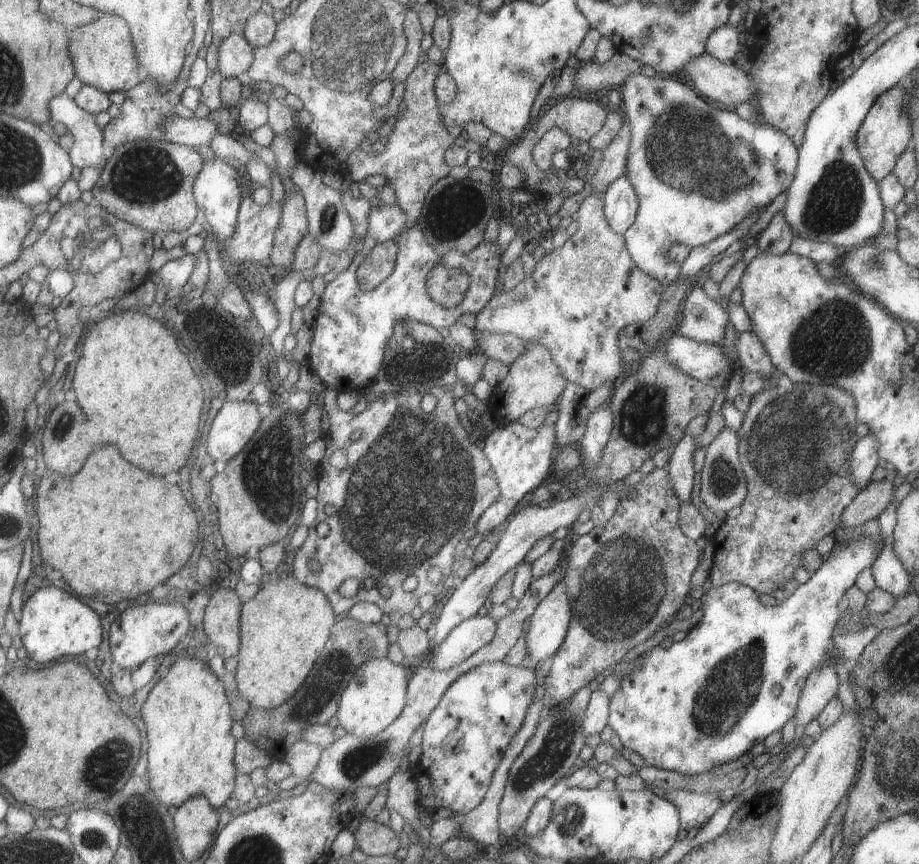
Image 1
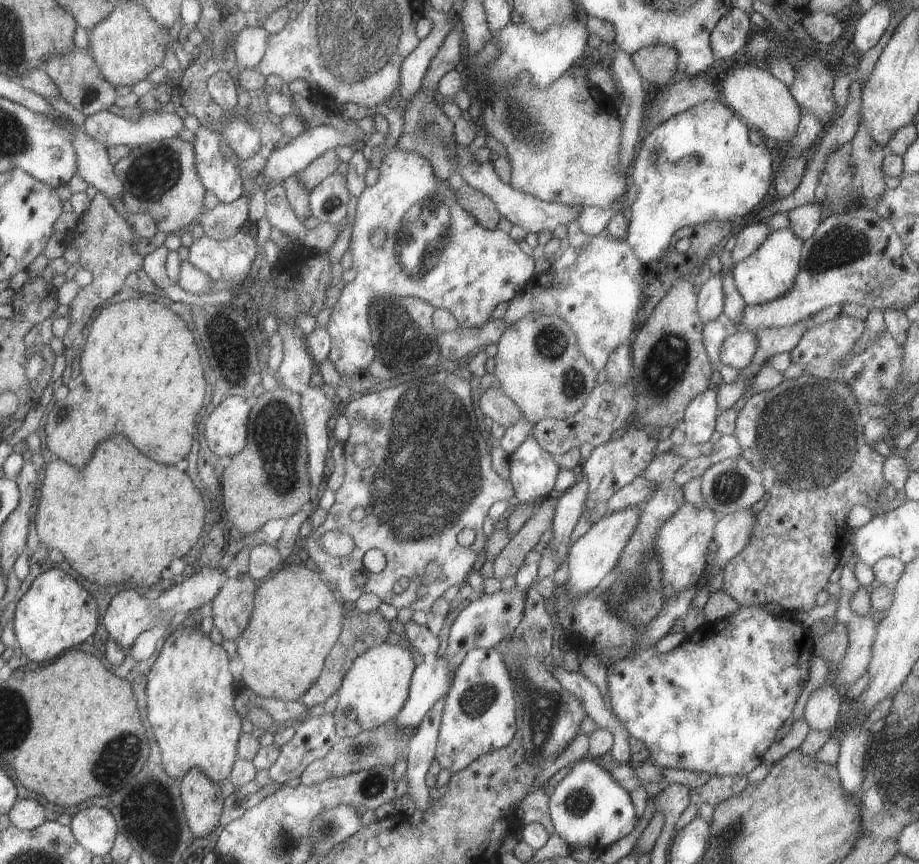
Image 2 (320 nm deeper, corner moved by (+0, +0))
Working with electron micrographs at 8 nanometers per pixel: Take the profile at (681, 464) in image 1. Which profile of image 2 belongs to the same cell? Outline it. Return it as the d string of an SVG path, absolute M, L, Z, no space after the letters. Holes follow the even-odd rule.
M709 386L687 403L680 425L687 442L701 444L713 434L719 411L716 405L716 389L715 386Z

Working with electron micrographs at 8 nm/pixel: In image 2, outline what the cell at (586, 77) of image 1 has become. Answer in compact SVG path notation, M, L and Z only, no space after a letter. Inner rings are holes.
M656 44L641 47L630 54L644 85L668 85L678 77L676 72L677 51L670 46Z

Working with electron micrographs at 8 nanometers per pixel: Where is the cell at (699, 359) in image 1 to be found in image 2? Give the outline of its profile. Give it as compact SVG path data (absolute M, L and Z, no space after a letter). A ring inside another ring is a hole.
M743 330L732 332L723 339L720 361L722 364L729 364L738 371L744 369L753 358L757 348L757 341L754 331Z

